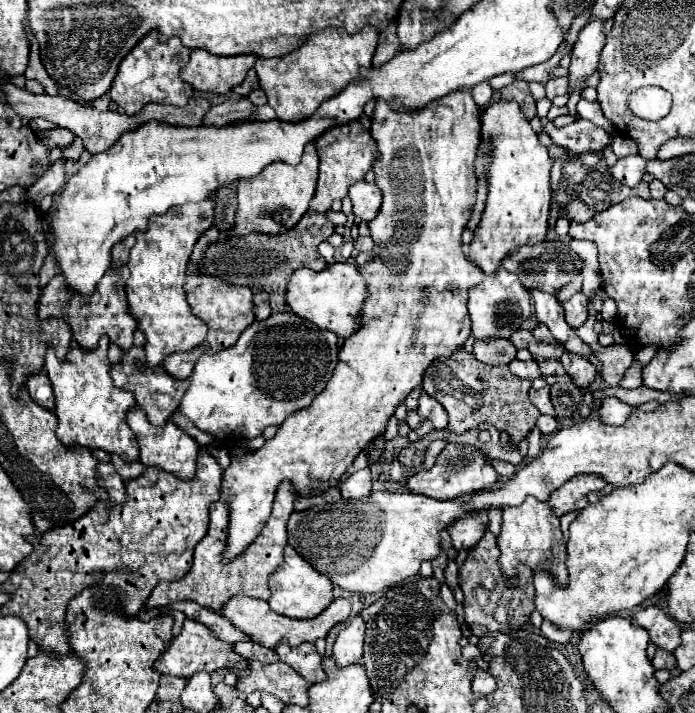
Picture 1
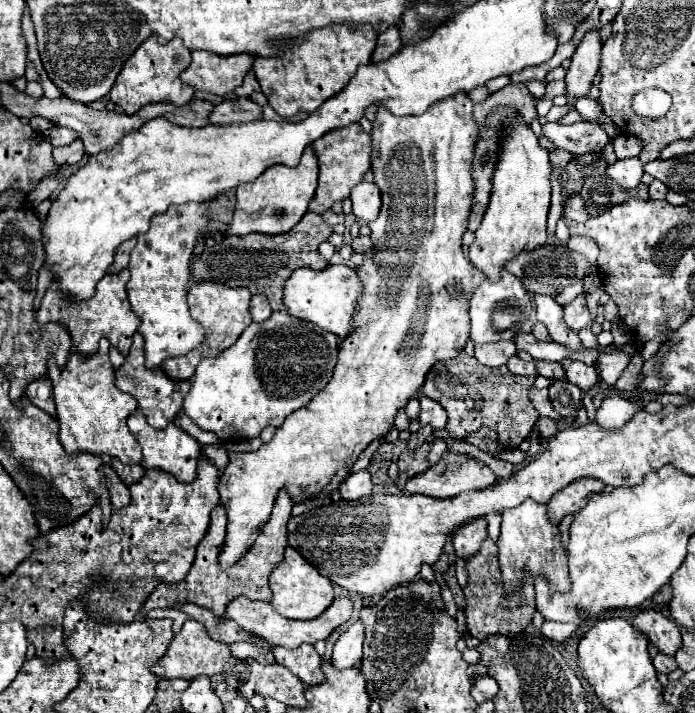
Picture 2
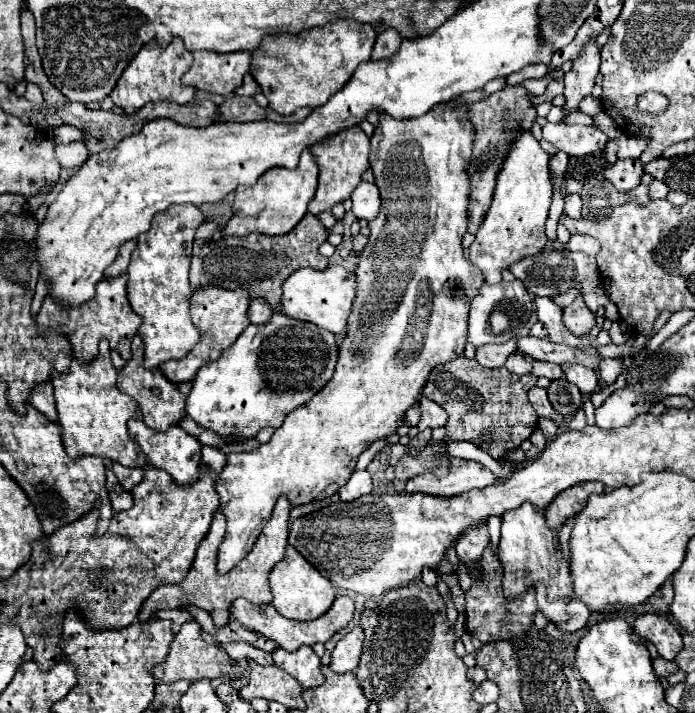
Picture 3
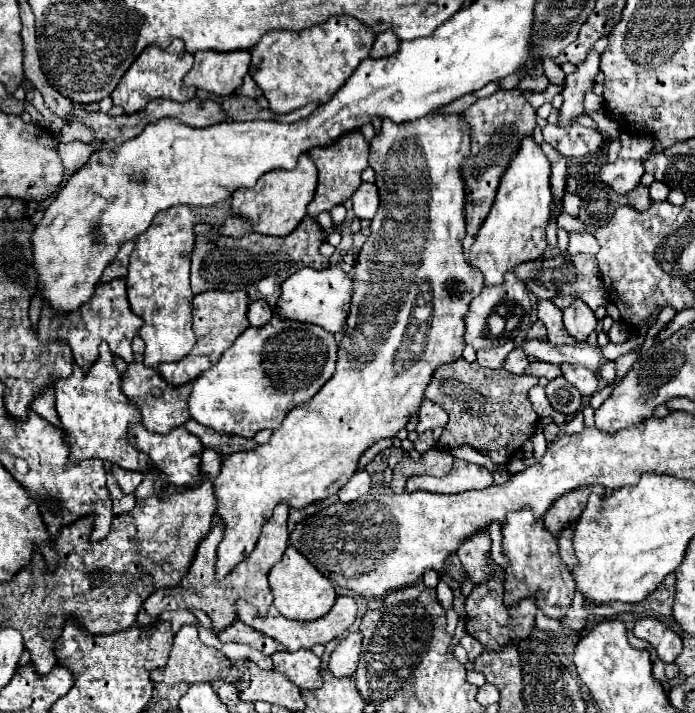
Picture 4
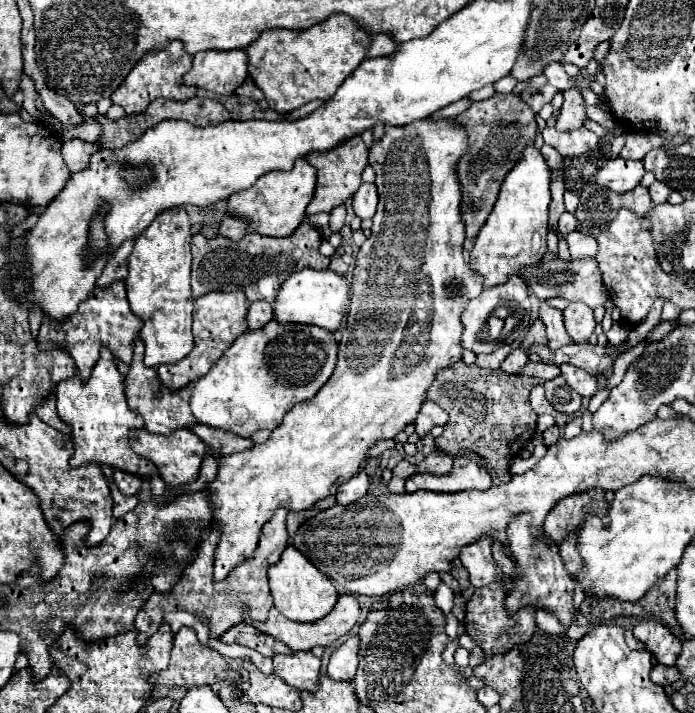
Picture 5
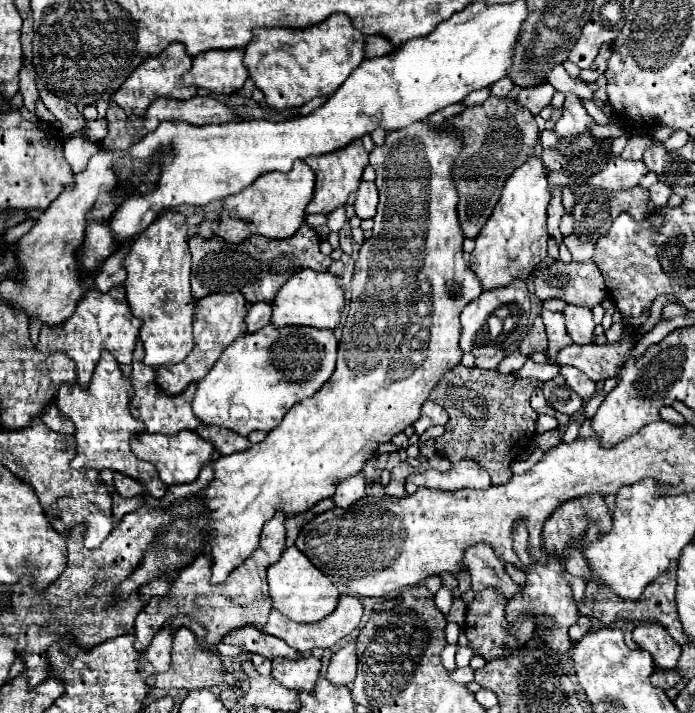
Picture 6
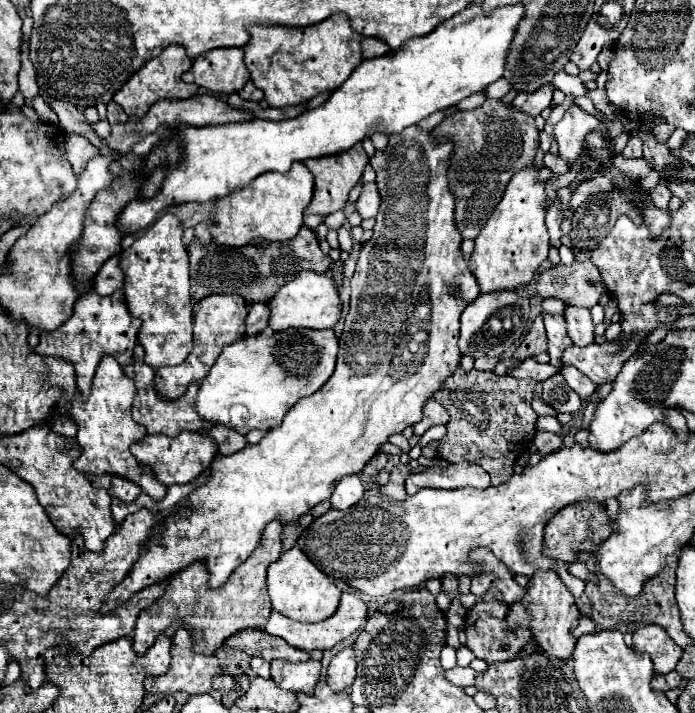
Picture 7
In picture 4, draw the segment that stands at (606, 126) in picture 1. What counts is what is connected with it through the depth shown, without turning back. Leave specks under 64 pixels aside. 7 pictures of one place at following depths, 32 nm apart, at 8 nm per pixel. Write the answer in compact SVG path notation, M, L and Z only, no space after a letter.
M589 92L584 98L584 110L586 112L594 112L602 108L603 97Z

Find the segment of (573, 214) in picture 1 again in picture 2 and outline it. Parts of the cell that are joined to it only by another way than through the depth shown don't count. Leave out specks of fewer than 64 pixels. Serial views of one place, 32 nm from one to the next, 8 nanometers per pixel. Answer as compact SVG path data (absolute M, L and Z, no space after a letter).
M572 194L566 204L564 204L564 216L570 218L570 220L578 220L578 222L584 222L590 218L588 212L584 212L584 200L578 196L578 194Z

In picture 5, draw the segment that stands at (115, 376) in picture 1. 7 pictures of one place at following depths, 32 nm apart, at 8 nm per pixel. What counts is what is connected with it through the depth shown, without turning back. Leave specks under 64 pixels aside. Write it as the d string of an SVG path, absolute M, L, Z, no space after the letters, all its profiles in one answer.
M140 338L134 340L134 360L130 364L130 372L126 376L126 396L128 396L128 404L132 410L136 410L138 414L142 414L144 418L144 428L148 432L158 432L158 434L172 434L176 428L186 428L190 424L194 424L194 416L190 412L188 400L192 396L192 388L194 384L190 382L188 386L180 388L180 390L168 390L168 386L164 386L156 374L154 368L144 366L142 362L144 358L144 344Z

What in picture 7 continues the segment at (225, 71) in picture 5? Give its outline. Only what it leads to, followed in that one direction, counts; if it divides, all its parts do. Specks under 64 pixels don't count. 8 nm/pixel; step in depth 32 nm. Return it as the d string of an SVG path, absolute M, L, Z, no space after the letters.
M222 48L200 54L194 60L194 68L190 68L182 80L188 84L194 82L214 94L238 92L250 78L242 56L242 48Z

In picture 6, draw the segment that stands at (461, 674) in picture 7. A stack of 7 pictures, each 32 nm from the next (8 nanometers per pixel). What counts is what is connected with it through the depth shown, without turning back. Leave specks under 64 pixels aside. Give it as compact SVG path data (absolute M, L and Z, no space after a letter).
M470 666L456 668L452 674L454 674L452 678L454 678L456 682L460 682L460 684L468 684L468 682L474 680L474 670Z

